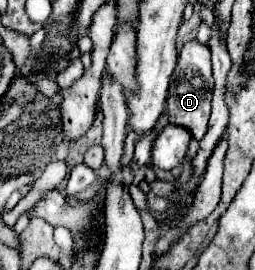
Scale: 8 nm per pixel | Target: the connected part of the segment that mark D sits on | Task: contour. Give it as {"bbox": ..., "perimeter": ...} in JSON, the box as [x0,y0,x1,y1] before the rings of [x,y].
{"bbox":[166,40,214,140],"perimeter":[[[190,40],[184,44],[184,48],[180,52],[184,52],[184,54],[182,54],[180,62],[176,64],[174,74],[170,78],[170,88],[168,88],[168,98],[166,98],[166,114],[172,124],[190,130],[192,138],[200,140],[208,126],[210,102],[212,102],[212,92],[214,92],[210,50],[208,50],[208,46],[200,44],[198,40]]]}

